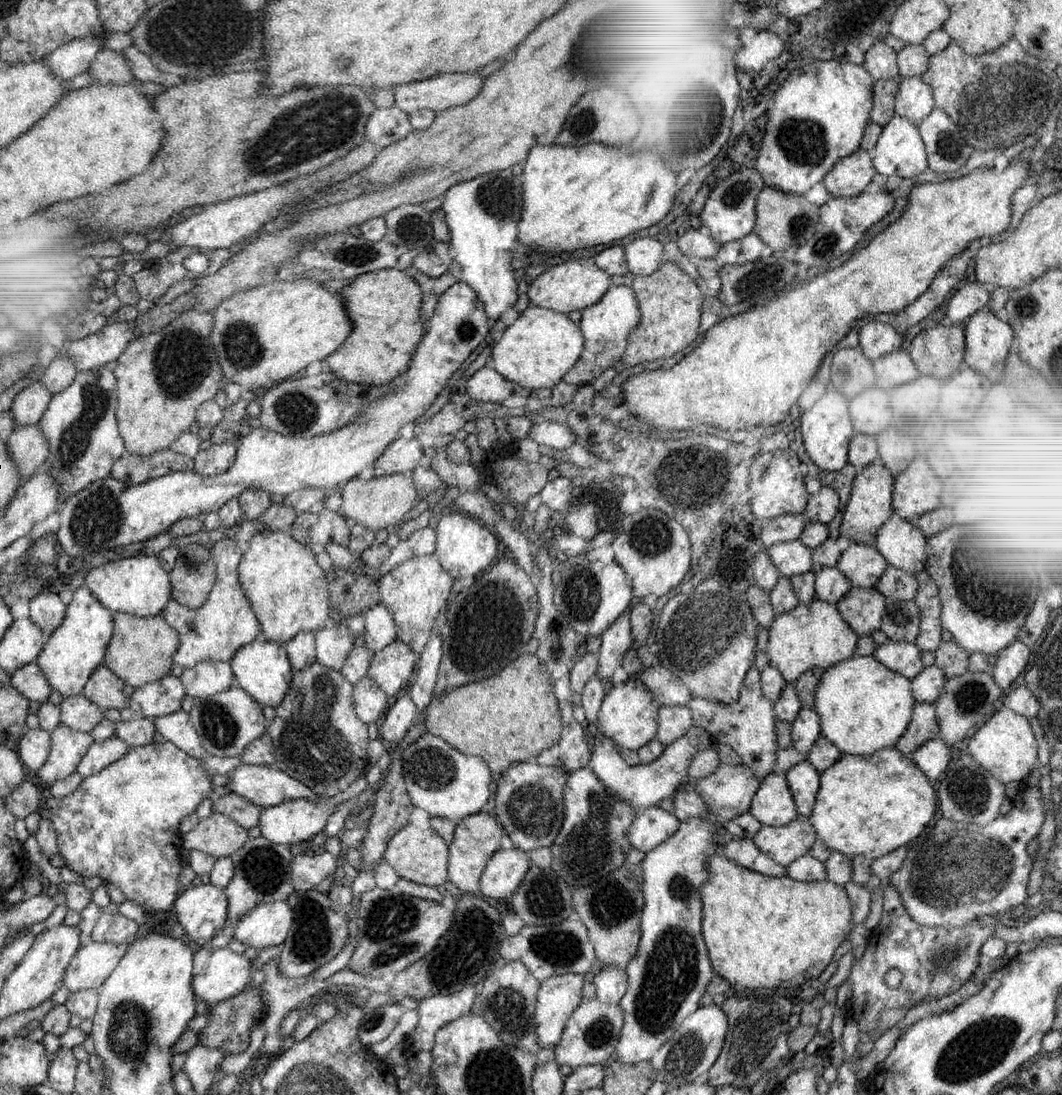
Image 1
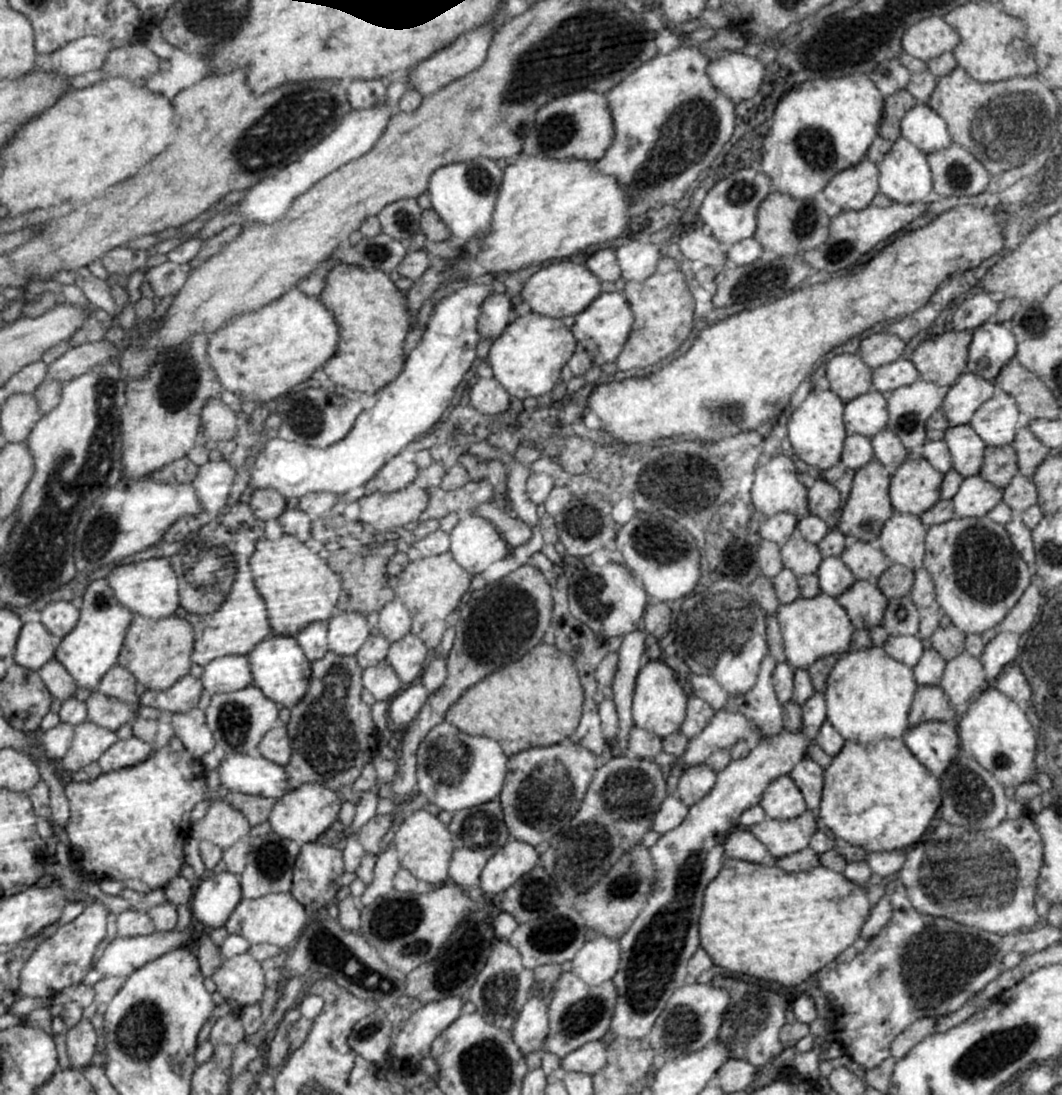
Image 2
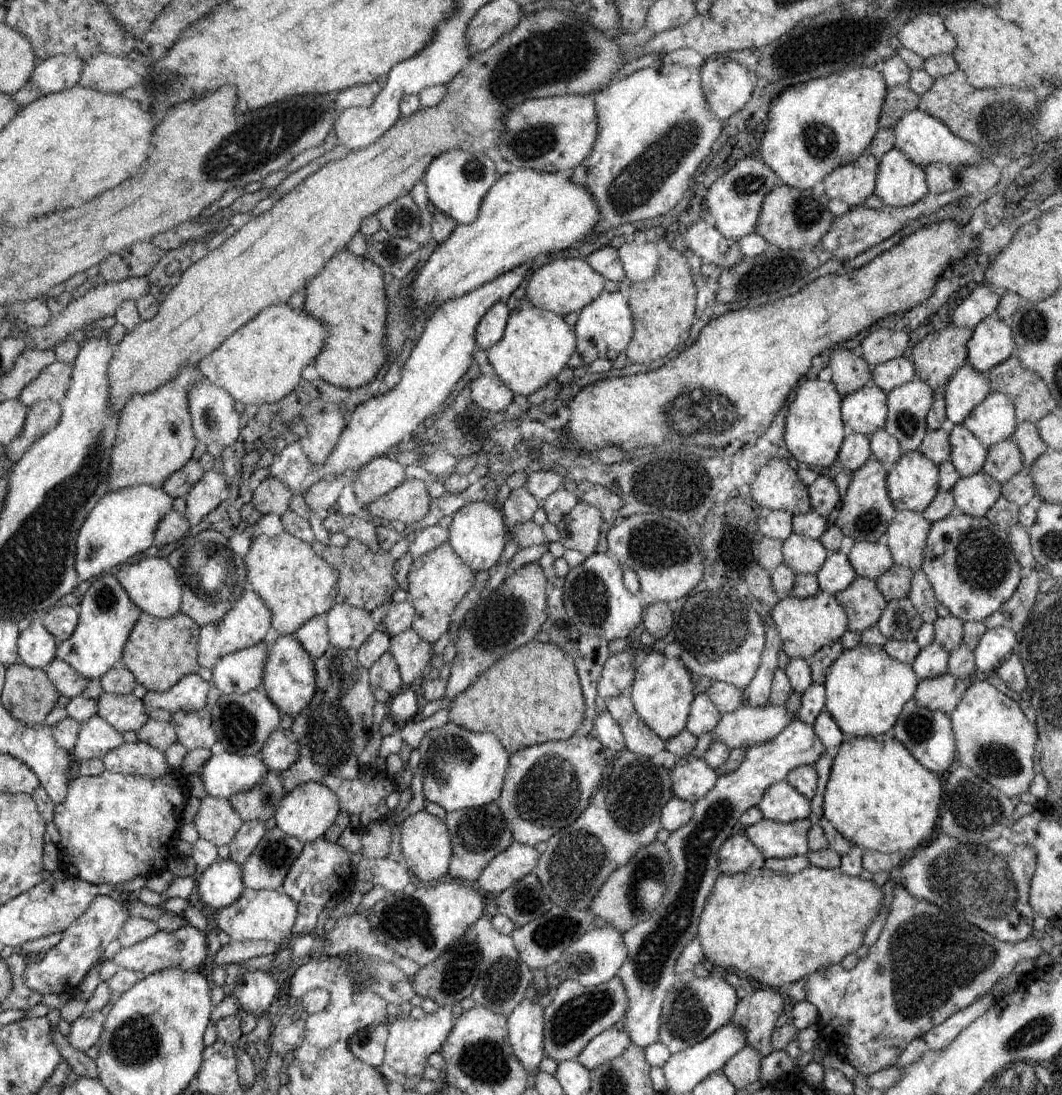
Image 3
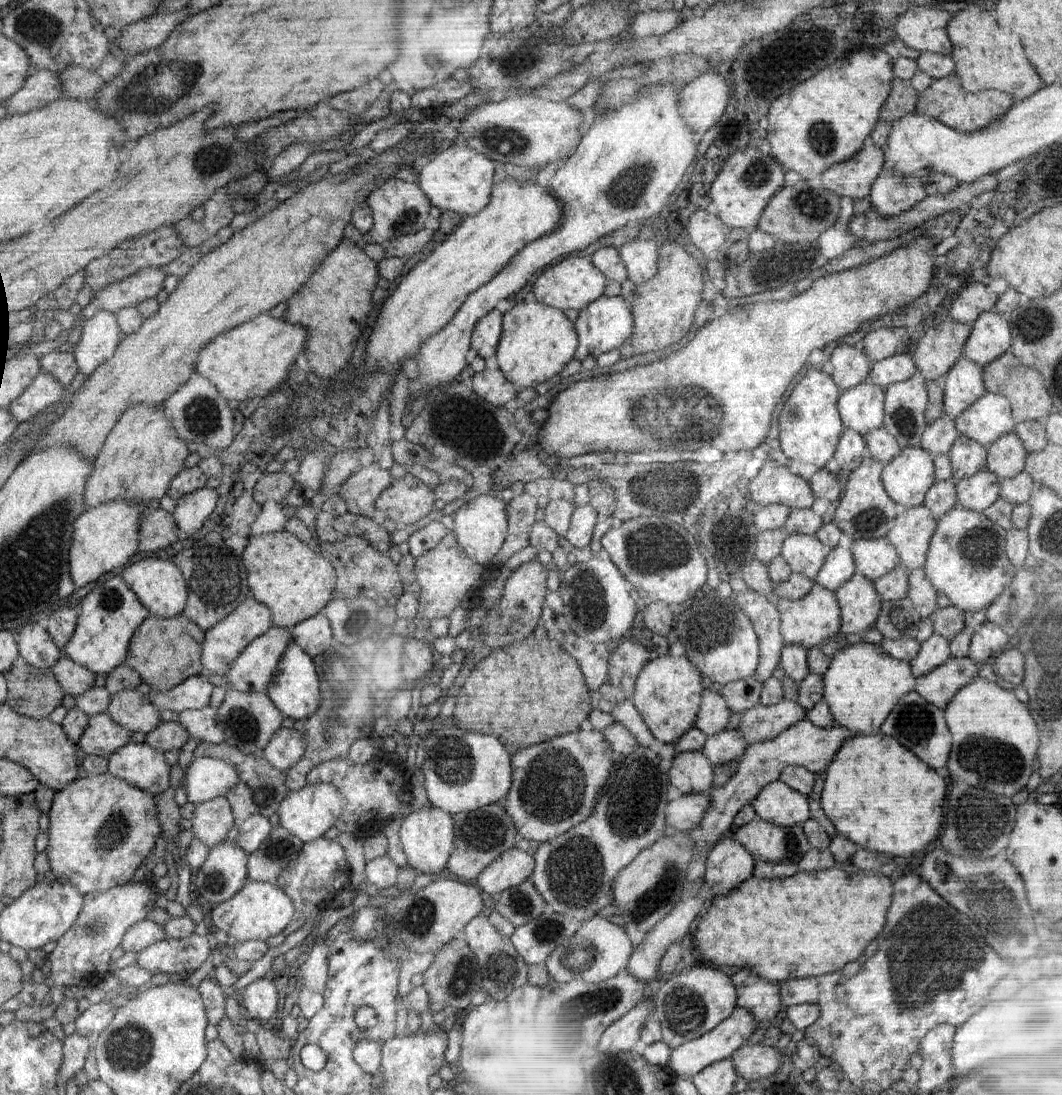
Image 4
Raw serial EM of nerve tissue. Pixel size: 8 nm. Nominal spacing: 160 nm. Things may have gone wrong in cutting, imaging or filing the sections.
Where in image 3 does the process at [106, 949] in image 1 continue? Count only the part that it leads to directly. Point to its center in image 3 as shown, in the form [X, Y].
[187, 947]

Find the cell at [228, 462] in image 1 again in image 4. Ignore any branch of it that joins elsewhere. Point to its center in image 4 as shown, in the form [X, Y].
[190, 513]

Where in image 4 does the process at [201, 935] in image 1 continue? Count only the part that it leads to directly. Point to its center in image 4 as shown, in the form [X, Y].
[224, 873]

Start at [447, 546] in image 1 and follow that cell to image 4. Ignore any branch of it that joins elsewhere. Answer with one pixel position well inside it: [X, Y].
[481, 526]

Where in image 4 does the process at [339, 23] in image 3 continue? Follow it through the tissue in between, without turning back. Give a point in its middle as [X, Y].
[274, 48]

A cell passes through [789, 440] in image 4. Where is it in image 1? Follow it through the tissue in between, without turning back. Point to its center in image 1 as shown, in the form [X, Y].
[827, 429]

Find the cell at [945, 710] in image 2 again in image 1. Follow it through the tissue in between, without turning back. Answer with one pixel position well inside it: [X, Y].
[924, 727]

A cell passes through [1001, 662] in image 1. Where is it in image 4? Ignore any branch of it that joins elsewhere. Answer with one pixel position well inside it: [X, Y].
[989, 638]

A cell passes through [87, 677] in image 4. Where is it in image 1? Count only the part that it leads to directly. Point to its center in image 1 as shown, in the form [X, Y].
[30, 680]

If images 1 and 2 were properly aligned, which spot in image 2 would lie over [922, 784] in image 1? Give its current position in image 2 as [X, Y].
[923, 778]

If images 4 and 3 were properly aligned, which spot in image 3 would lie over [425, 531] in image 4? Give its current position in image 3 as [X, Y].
[425, 531]

